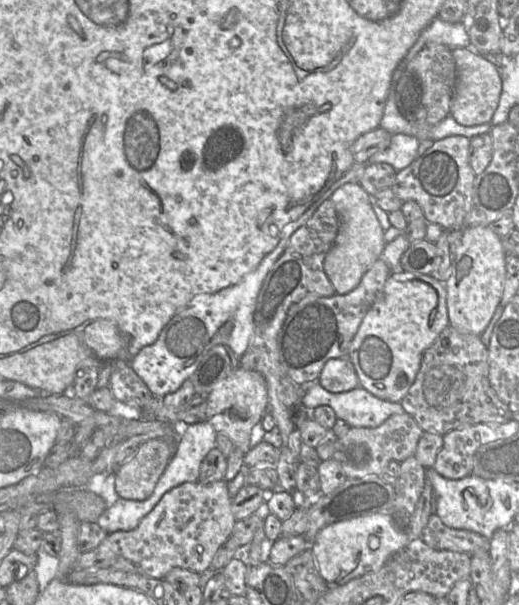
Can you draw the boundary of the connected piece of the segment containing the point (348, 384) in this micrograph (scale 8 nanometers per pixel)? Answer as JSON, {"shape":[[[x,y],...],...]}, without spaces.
{"shape":[[[348,356],[329,359],[318,381],[331,393],[347,392],[359,386],[357,373]]]}

